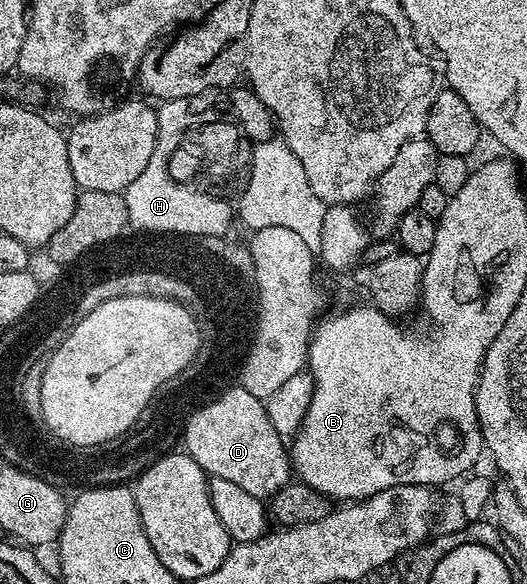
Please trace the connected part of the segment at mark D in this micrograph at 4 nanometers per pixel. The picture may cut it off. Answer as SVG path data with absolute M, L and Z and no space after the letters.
M231 392L225 400L213 402L212 408L200 412L200 415L188 427L188 455L194 458L194 462L198 462L198 466L202 466L209 477L226 478L242 490L261 498L272 497L290 483L294 472L290 452L286 447L285 437L280 436L278 430L274 430L274 422L270 422L265 401L253 396L246 398L244 392Z

